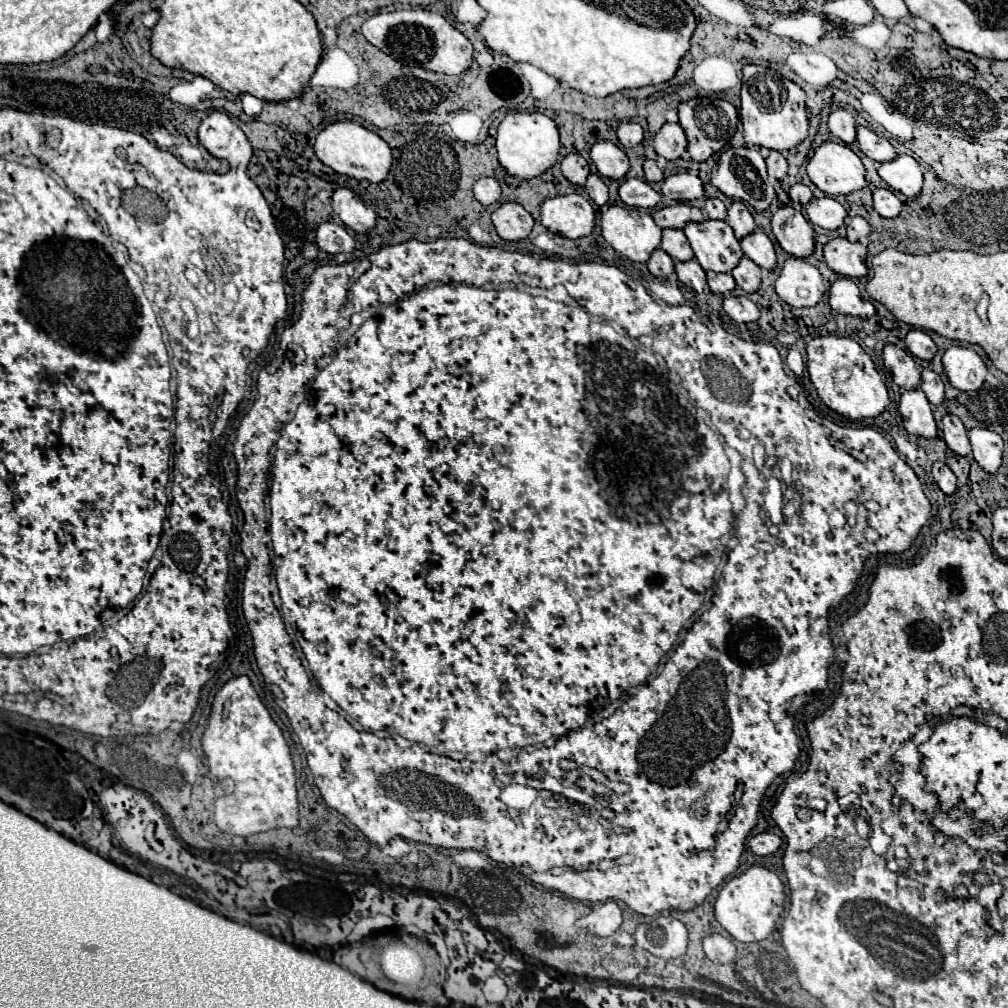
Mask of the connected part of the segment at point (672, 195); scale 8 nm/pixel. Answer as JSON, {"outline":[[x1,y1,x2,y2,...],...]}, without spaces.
{"outline":[[674,173,662,181,662,195,674,201,692,201,704,195,702,181,694,173]]}

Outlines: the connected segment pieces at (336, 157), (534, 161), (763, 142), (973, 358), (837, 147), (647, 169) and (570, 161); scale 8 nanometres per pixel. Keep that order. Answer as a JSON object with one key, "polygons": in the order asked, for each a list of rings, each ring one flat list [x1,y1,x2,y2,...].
{"polygons":[[[334,121,328,127,324,127,314,143,316,157,332,167,336,173,356,177,356,179,366,179,372,183,380,183,386,179,390,167,392,167,392,151,388,149,388,143,382,141,380,135,374,131,366,129,358,121]],[[508,113,496,133,498,161,508,171,508,175,530,179,542,175,558,161,560,137,556,123,544,113]],[[746,63,744,69,744,83,742,83,742,107,740,119,744,125,744,141,748,145,788,151,802,143,808,135,808,113,806,113,806,93,792,83,790,79,782,77,774,69]],[[954,345,942,355,944,371,952,387,960,391,976,391,982,387,988,367,984,359,966,345]],[[824,141,808,161,810,181,826,195,848,195,866,185,860,157,846,145]],[[654,159,644,161,644,173,646,173,648,181,662,181,664,179,664,173,662,173,662,169,658,169]],[[568,153,564,159,562,159,562,173,564,177,574,183,574,185,584,185,586,183,586,177,590,173,588,169,588,161,580,155,580,153]]]}

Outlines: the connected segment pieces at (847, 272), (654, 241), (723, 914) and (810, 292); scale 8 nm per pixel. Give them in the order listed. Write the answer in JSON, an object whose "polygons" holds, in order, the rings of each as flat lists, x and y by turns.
{"polygons":[[[834,237,824,245,824,259,832,271,844,277,864,277,866,267,866,245,860,241,852,243,846,237]],[[610,205,600,217,602,237,630,261,644,263,660,247,662,229,644,209]],[[754,865,746,869,742,875,726,881,726,885,720,889,714,913,718,923,738,941,750,943,750,941,762,941,766,939,776,925,776,919,780,917,784,909,784,885,778,879,776,873,772,873,766,867]],[[790,257,784,261,776,279,776,293,792,307,812,307,824,295,824,281,814,265]]]}

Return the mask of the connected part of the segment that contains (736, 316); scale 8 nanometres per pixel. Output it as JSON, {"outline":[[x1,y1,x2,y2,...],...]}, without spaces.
{"outline":[[728,295,724,297,724,311,736,321,736,323,750,323,760,317,758,307,744,295]]}

